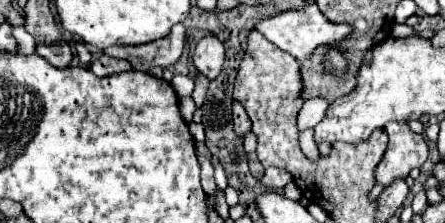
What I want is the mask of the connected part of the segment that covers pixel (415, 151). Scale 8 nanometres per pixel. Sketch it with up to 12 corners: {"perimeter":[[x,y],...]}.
{"perimeter":[[408,122],[384,126],[390,142],[376,168],[384,186],[428,158]]}

